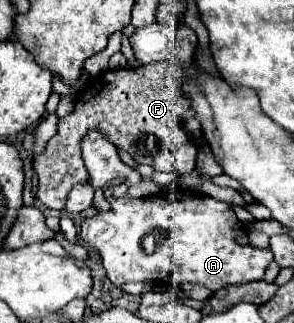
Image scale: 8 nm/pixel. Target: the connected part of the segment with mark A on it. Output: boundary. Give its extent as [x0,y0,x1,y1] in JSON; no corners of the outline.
[80,192,274,292]

